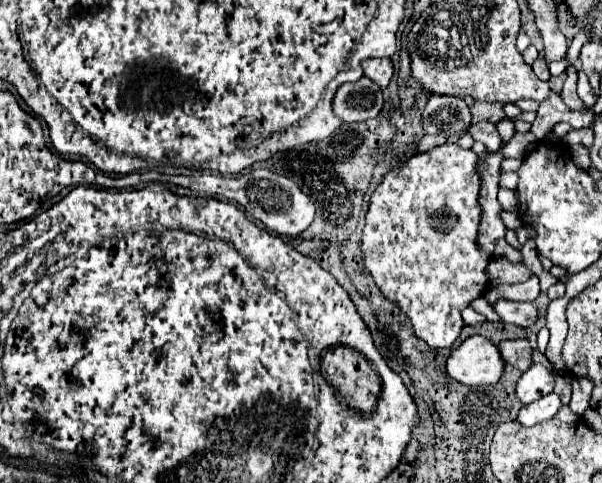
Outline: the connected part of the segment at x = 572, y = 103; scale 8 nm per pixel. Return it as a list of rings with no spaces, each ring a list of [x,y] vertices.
[[[568,69],[568,79],[562,89],[562,99],[570,109],[584,109],[586,105],[576,95],[576,69]]]

